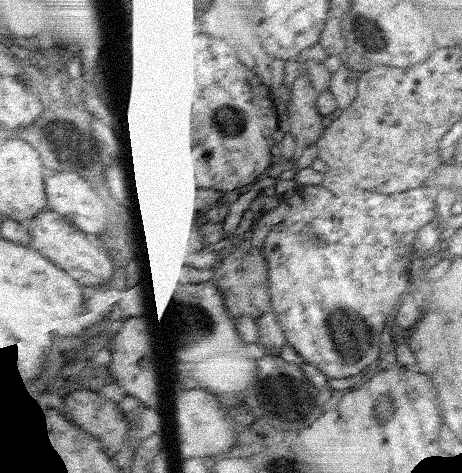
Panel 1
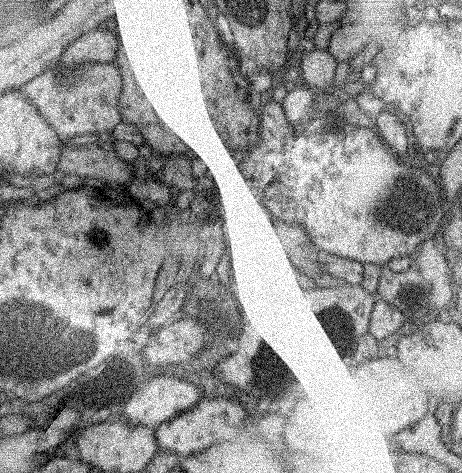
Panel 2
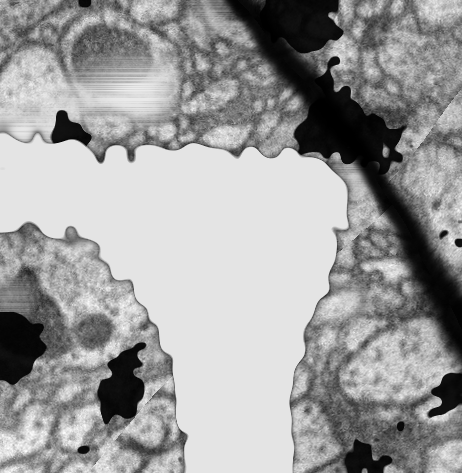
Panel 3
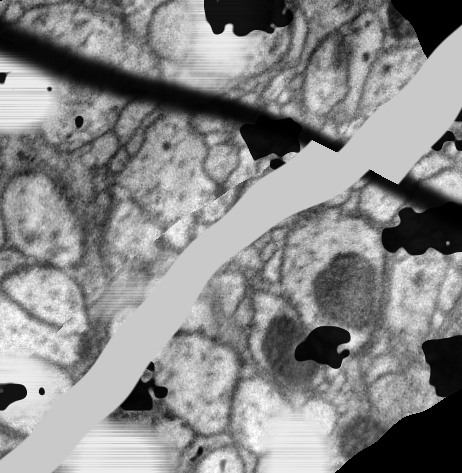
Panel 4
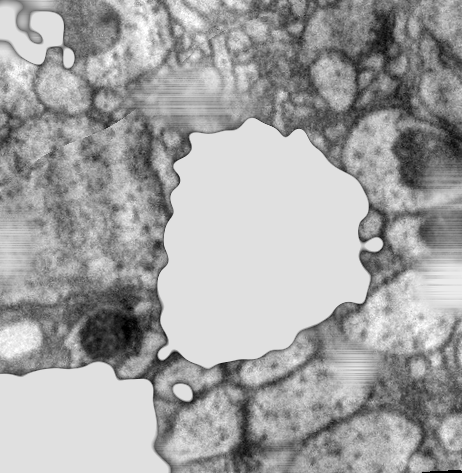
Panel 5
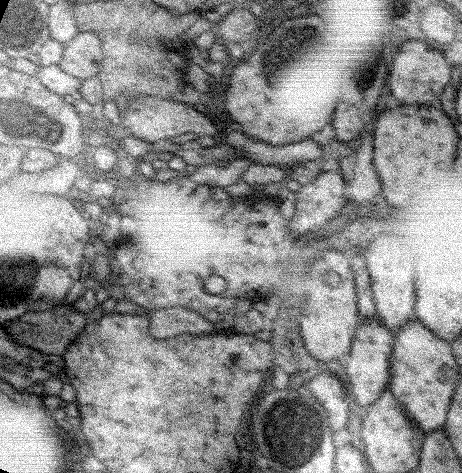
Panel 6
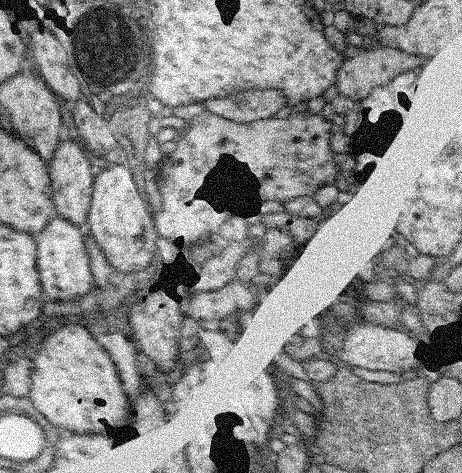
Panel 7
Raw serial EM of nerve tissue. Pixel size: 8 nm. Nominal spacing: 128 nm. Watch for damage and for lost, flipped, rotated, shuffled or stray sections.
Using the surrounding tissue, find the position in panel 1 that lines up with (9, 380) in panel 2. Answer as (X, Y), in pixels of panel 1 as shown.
(93, 71)

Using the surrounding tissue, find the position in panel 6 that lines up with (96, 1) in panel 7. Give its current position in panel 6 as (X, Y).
(282, 472)

